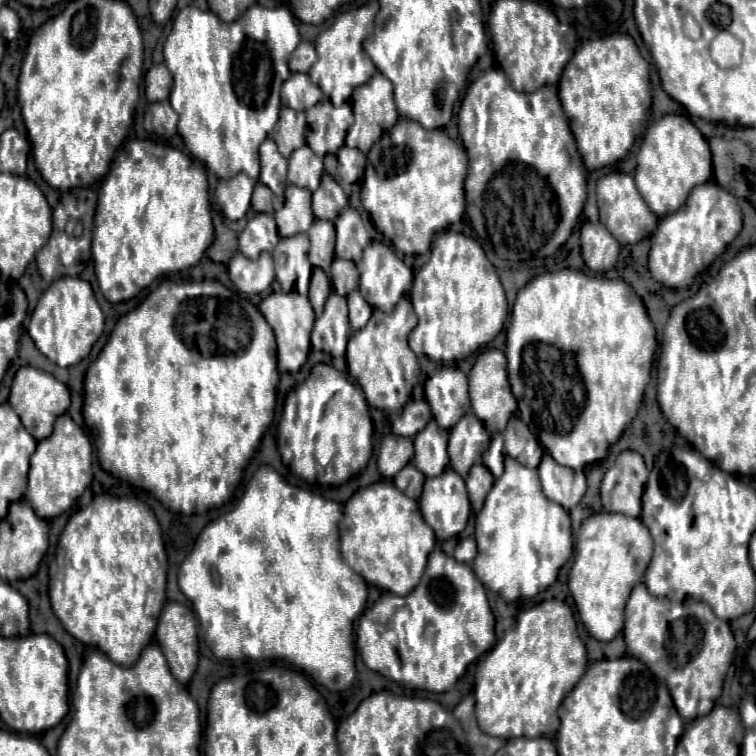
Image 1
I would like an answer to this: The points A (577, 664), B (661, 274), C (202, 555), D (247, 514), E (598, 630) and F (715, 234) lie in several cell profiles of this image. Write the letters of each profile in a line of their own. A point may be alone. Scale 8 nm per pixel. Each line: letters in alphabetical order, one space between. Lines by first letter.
A
B F
C D
E

